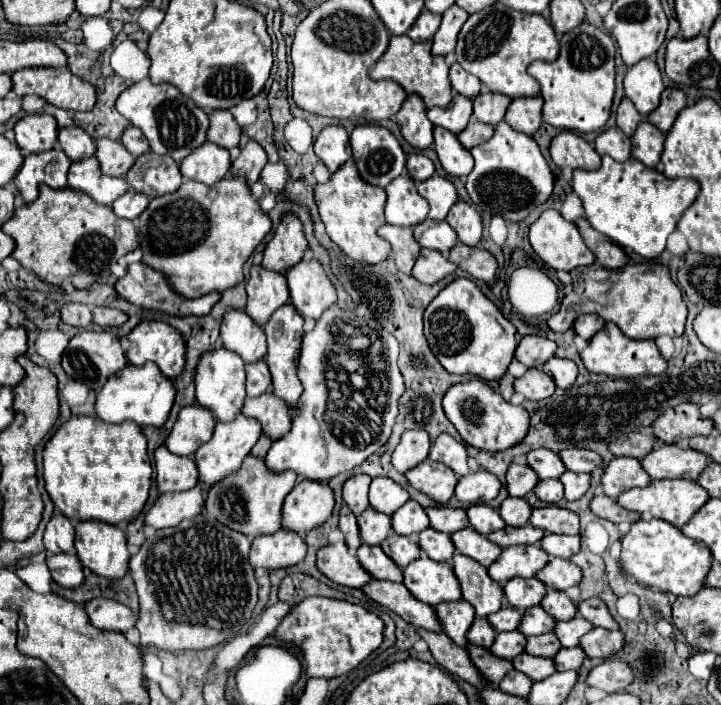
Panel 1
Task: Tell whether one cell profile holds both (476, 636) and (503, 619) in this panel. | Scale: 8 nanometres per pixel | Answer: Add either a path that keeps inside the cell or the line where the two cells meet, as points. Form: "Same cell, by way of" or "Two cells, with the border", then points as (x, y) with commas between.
Two cells, with the border (486, 617), (486, 620), (488, 620), (488, 624), (492, 626), (492, 628), (496, 630), (497, 633)

